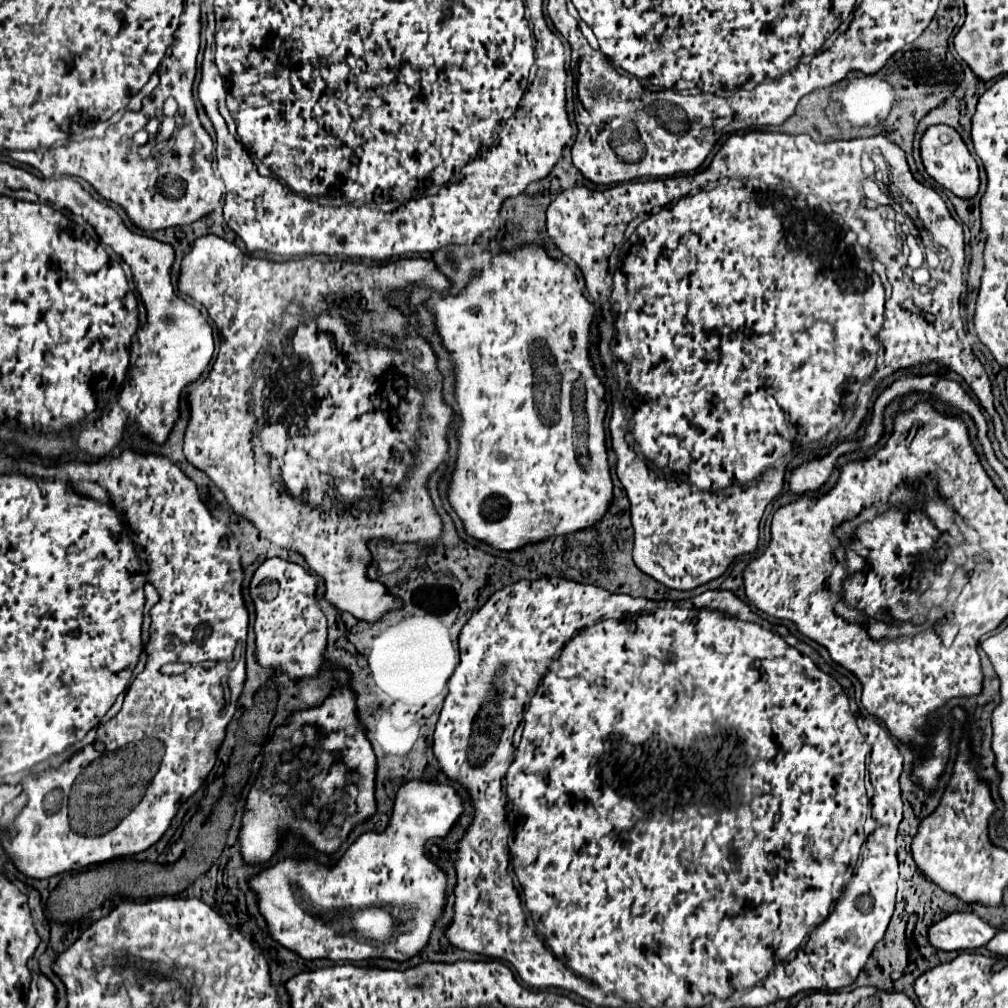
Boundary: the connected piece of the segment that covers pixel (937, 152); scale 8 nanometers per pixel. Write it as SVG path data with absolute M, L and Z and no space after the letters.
M934 125L930 127L924 137L922 137L922 147L920 155L924 161L924 167L928 175L938 181L942 187L950 189L956 197L960 199L972 199L978 193L980 187L980 177L978 177L978 163L976 159L968 153L966 143L958 135L958 131L950 125Z

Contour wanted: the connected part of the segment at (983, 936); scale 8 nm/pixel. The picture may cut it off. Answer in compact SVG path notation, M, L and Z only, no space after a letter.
M952 913L934 923L928 935L936 949L964 951L984 947L996 935L996 929L974 913Z

